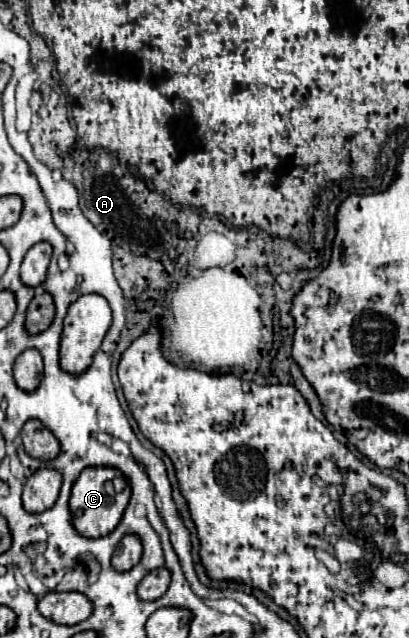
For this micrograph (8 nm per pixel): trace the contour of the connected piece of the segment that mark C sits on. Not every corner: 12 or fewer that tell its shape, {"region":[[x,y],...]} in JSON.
{"region":[[85,467],[71,489],[71,521],[85,537],[111,533],[131,491],[113,467]]}

